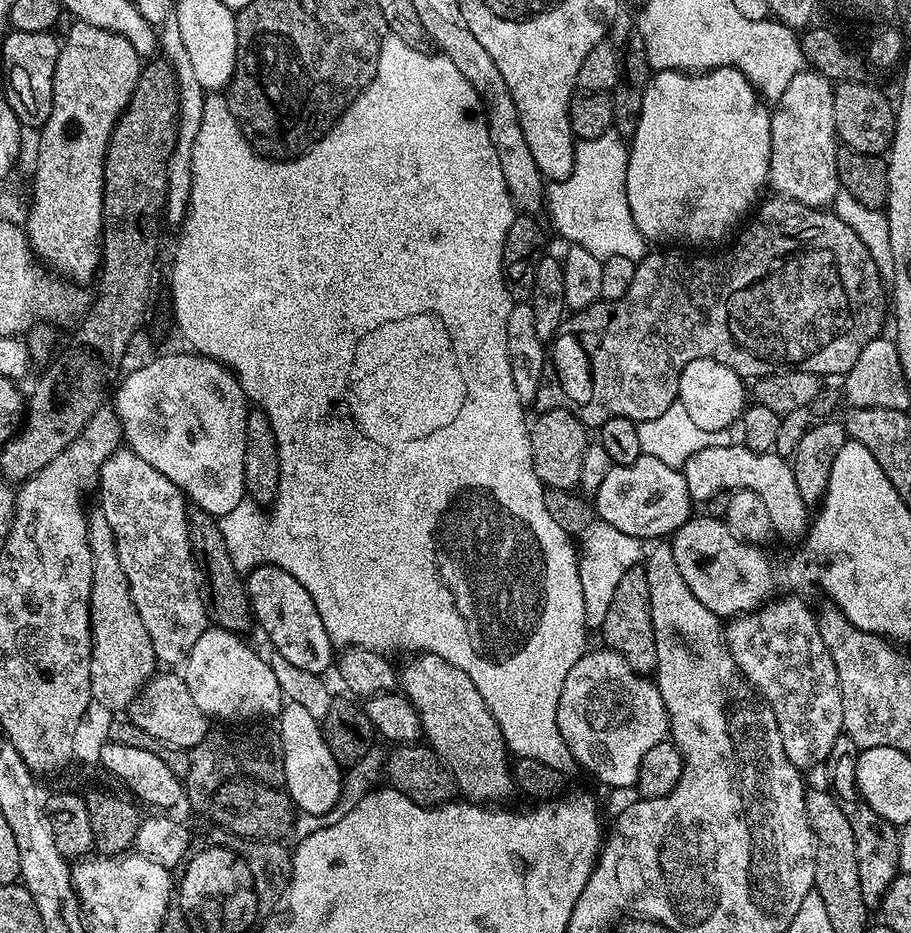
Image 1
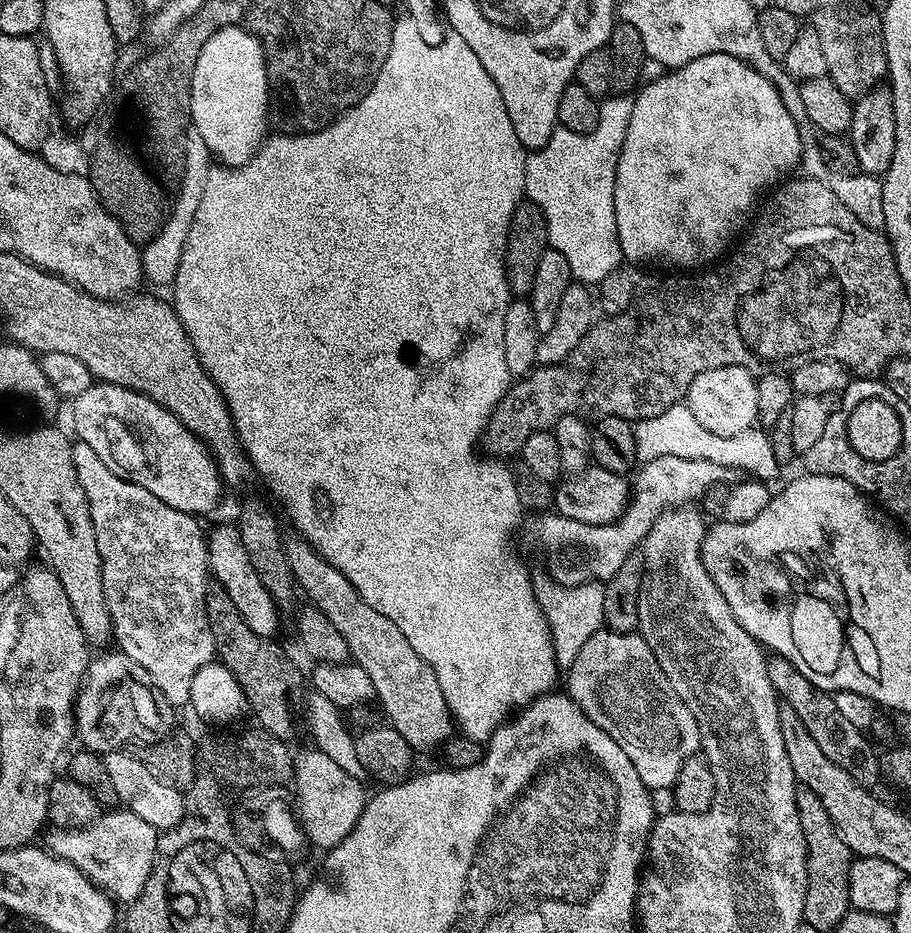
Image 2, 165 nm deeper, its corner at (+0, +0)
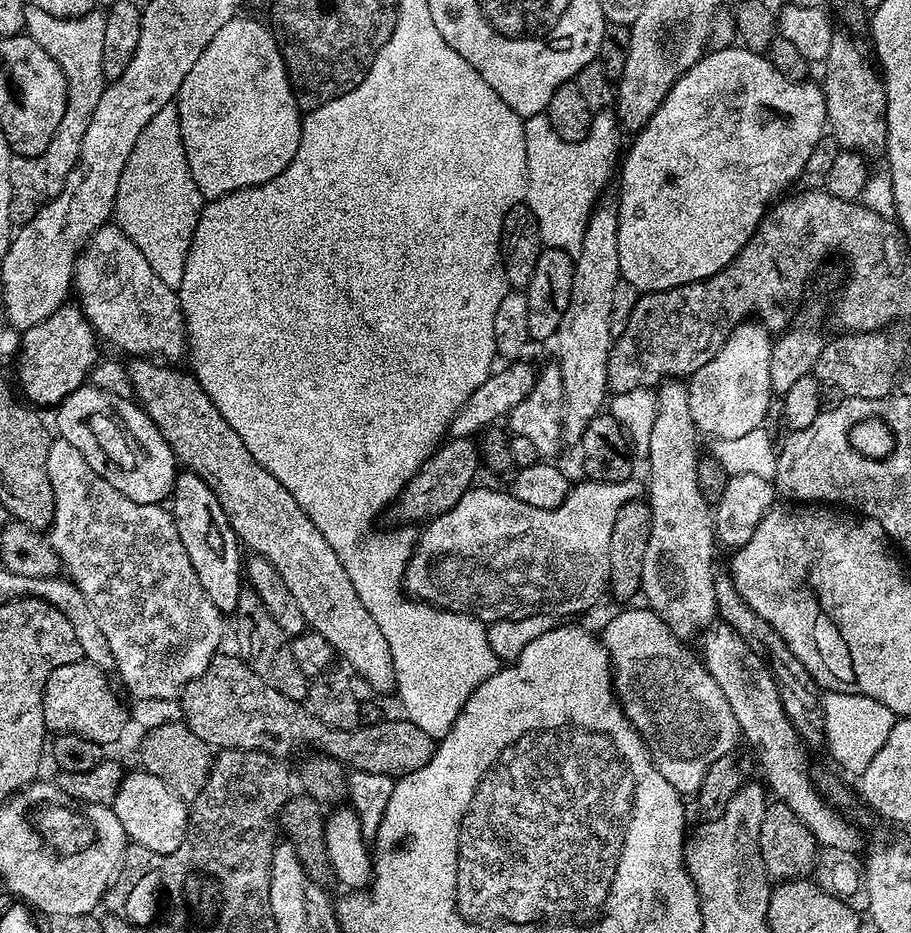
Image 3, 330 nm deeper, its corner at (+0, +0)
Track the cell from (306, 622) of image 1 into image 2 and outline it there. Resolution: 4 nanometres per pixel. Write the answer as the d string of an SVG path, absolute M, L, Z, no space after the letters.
M235 523L220 524L213 532L207 533L208 541L208 567L211 575L217 583L234 598L234 606L238 606L238 612L246 618L246 624L254 634L265 638L275 637L276 627L280 624L280 612L278 601L269 594L262 578L258 576L258 570L250 560L250 554L246 554L246 546L242 546L239 527Z

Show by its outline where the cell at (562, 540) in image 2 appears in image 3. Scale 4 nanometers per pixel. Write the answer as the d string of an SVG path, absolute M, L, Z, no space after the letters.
M591 478L585 479L583 482L585 484L580 484L571 489L569 491L568 496L564 499L563 503L559 505L557 508L535 508L534 506L526 506L526 502L522 502L521 500L516 499L515 496L512 495L511 491L504 490L504 492L495 492L492 488L479 488L479 486L473 486L468 489L466 494L462 494L462 498L455 504L454 507L451 508L448 512L443 512L442 515L435 517L431 521L431 524L428 526L430 528L426 529L424 534L419 536L418 541L414 546L414 553L412 555L411 560L408 564L408 570L406 573L406 588L409 593L415 599L425 603L431 604L438 608L446 608L450 612L464 612L467 616L474 616L477 620L483 620L485 622L491 622L493 620L525 620L527 616L539 616L545 610L544 604L549 608L550 611L553 612L556 616L572 616L575 612L584 612L587 608L592 608L596 604L596 599L599 598L600 595L605 595L606 589L608 587L608 579L610 578L610 534L614 534L614 522L618 518L618 514L620 511L627 506L627 504L631 503L632 500L641 499L642 496L642 486L640 490L640 484L638 482L639 479L633 478L630 480L623 480L622 482L610 482L609 484L601 484L598 480L593 480Z

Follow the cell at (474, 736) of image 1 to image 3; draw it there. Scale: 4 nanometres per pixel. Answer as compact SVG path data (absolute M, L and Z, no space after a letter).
M136 358L131 363L127 365L127 369L135 399L156 423L158 430L172 447L177 461L187 471L202 478L202 482L206 482L210 490L214 490L230 526L236 532L237 540L245 549L252 548L248 550L255 555L266 557L274 566L274 570L278 570L281 582L290 590L290 594L294 594L298 607L302 610L305 625L322 638L326 638L340 660L344 659L346 663L353 664L357 674L374 691L392 692L397 687L396 670L390 646L386 642L386 634L378 630L378 622L374 622L374 618L370 618L370 610L362 606L362 598L358 598L350 578L346 578L346 570L342 562L338 562L338 554L334 554L330 542L322 538L318 526L314 526L302 506L298 506L294 494L290 494L290 490L286 490L286 486L282 486L282 482L278 482L278 478L274 478L270 470L263 468L254 458L254 454L250 454L250 450L246 450L246 442L242 442L242 438L234 434L230 422L222 418L222 414L202 390L195 375L187 371L179 372L176 366L169 366L152 358Z

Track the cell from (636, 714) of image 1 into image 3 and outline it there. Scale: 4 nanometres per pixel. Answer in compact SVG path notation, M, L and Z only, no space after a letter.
M636 606L625 607L628 608L625 612L618 613L605 626L604 636L602 635L603 646L608 652L608 660L612 663L612 682L616 698L620 701L620 709L623 710L624 717L631 722L637 734L644 739L644 744L652 756L652 761L658 766L662 778L666 778L666 782L670 782L670 786L674 786L674 790L678 790L682 794L695 794L700 791L710 765L718 762L724 756L732 756L735 753L736 743L739 745L742 740L740 727L734 718L734 710L730 710L730 702L726 698L726 694L722 694L722 690L718 690L718 682L714 682L714 678L706 671L701 659L697 655L695 657L686 649L688 647L682 643L680 637L672 633L666 626L666 622L662 622L662 618L658 618L658 614L653 612L651 608L647 606L639 606L640 608L632 607Z

